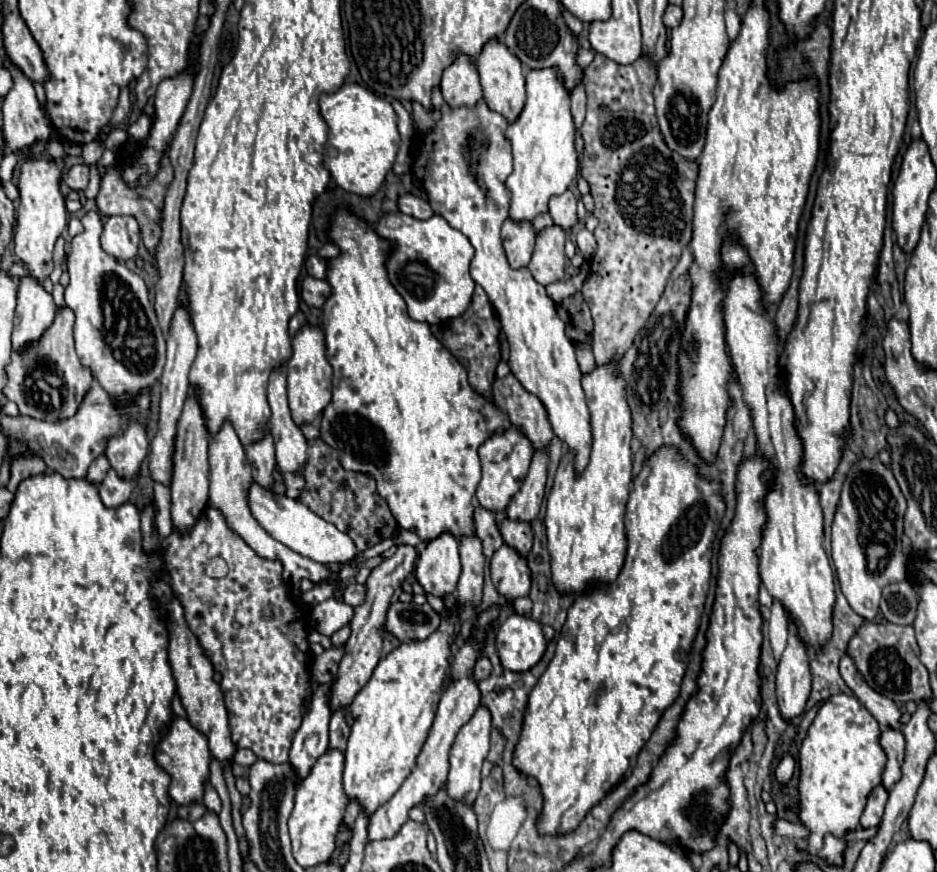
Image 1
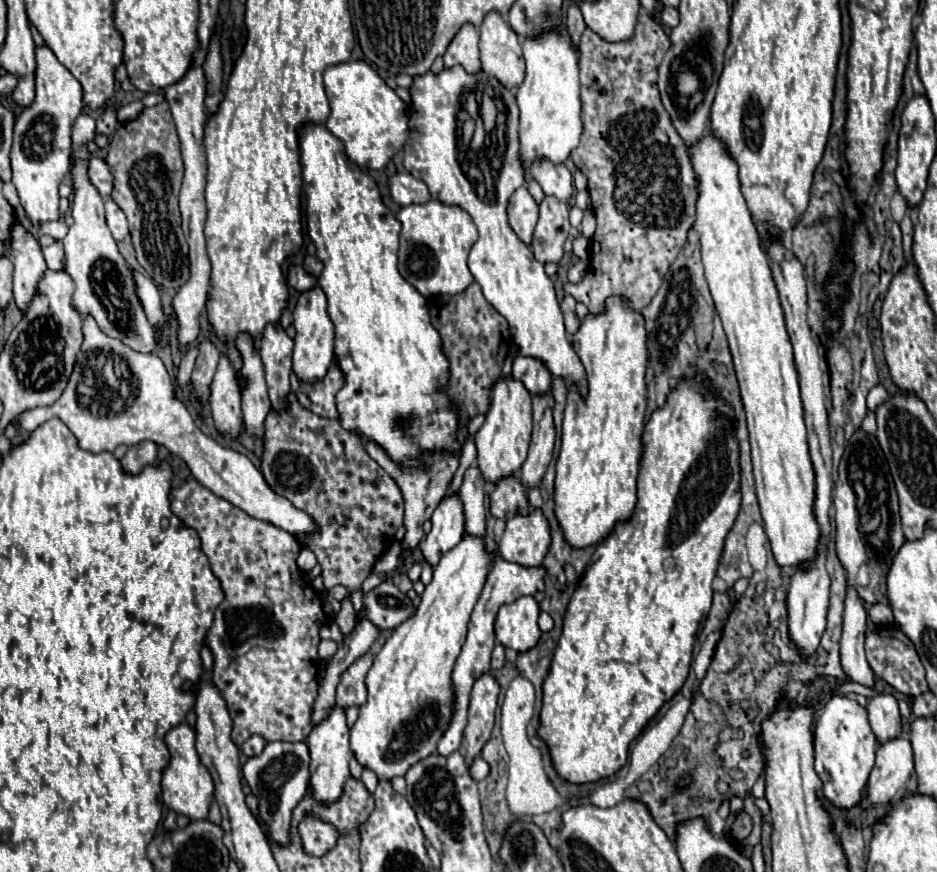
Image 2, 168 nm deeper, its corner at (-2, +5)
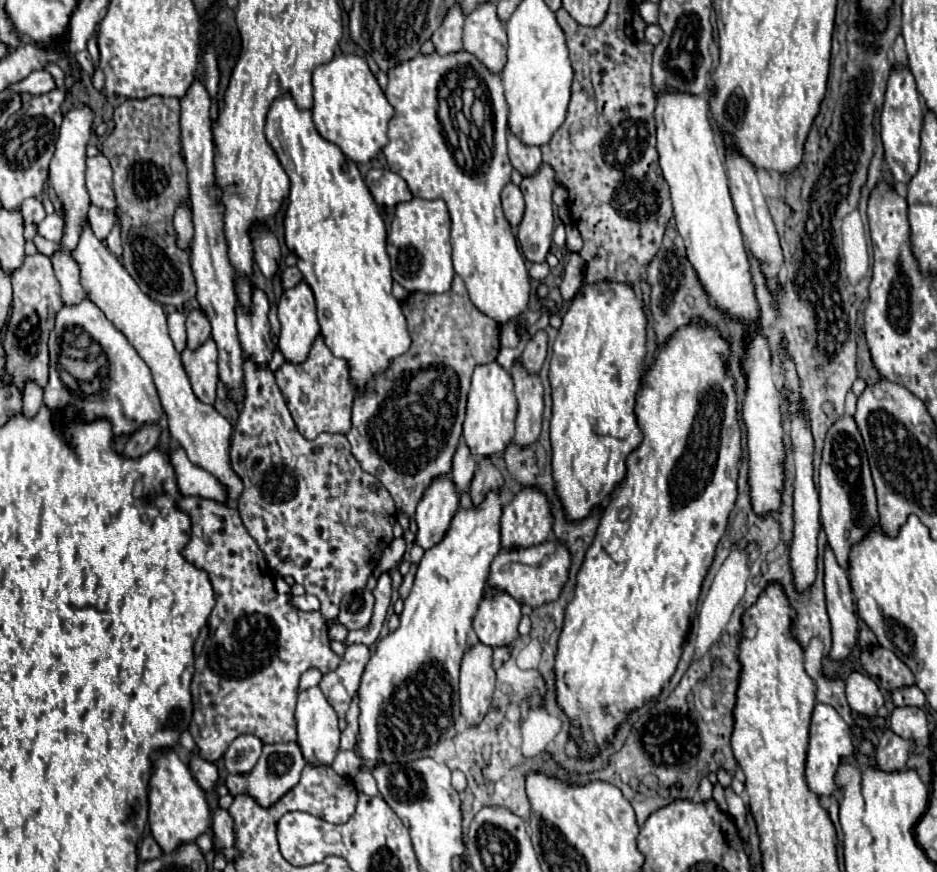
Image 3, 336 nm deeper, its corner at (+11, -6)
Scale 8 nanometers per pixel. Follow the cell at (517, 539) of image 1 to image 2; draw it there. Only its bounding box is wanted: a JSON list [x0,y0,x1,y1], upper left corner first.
[490,475,530,519]

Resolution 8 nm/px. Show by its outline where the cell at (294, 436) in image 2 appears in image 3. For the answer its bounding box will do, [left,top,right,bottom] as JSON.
[231,358,397,620]

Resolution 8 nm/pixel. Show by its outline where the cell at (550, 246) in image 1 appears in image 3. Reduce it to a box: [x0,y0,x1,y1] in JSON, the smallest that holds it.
[517,164,555,262]

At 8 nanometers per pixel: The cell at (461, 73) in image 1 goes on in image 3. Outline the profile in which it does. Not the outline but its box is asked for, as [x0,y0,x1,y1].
[431,6,463,56]

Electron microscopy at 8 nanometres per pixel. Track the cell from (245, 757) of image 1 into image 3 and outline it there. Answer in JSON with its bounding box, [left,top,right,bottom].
[225,734,261,774]

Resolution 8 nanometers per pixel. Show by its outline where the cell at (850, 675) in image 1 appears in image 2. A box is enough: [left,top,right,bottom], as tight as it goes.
[840,585,874,687]

